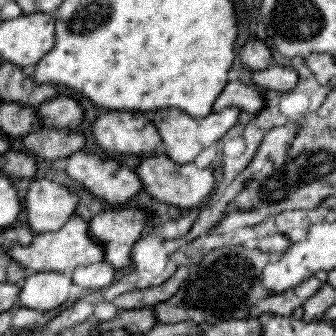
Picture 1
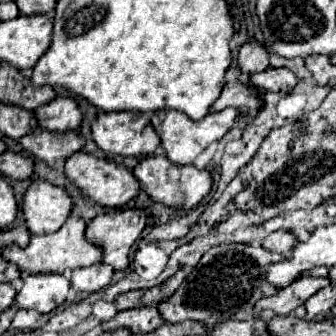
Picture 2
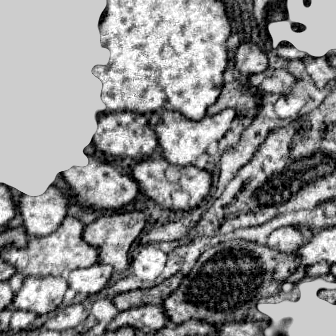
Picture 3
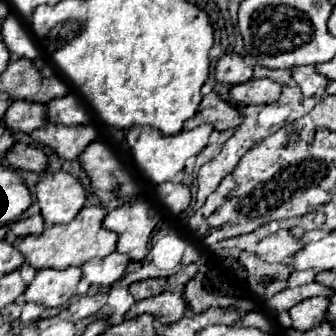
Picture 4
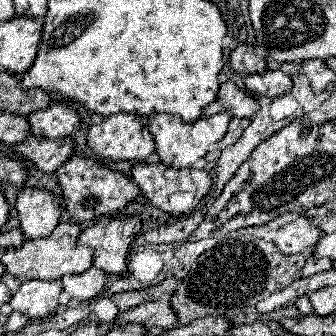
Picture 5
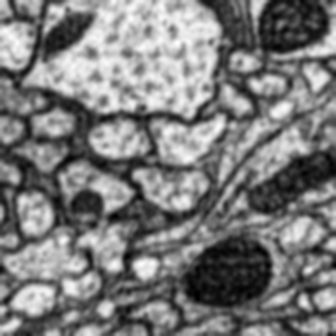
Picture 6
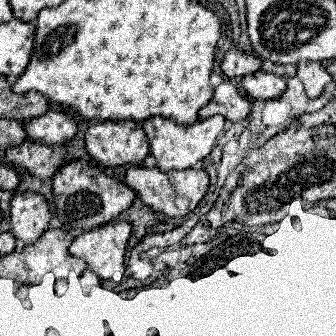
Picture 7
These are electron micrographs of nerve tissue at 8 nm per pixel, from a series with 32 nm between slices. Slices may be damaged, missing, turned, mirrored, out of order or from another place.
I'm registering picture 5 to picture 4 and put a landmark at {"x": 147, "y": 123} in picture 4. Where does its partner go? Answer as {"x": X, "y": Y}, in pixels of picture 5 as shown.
{"x": 168, "y": 109}

